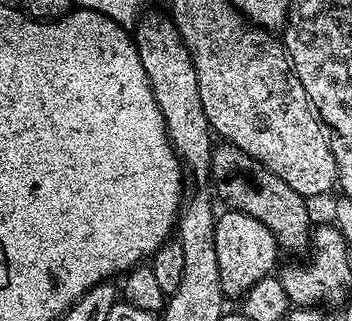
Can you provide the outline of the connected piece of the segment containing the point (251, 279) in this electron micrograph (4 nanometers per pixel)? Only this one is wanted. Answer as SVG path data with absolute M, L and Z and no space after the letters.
M226 210L214 221L214 241L216 242L216 260L220 266L220 284L223 297L241 298L256 286L265 276L275 271L274 263L280 257L280 249L272 230L243 212Z

